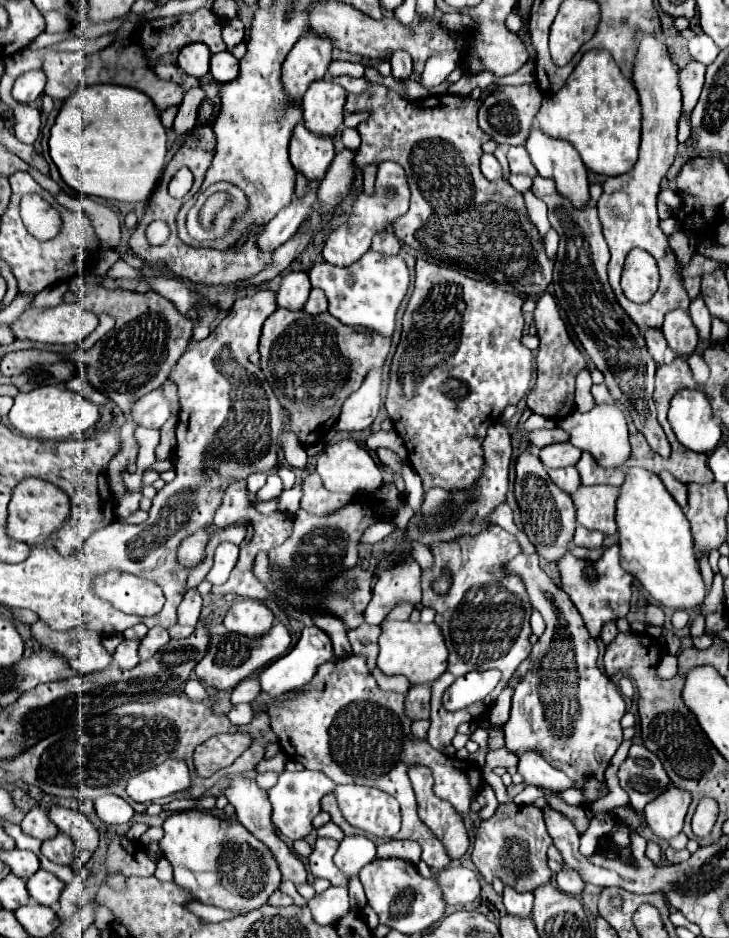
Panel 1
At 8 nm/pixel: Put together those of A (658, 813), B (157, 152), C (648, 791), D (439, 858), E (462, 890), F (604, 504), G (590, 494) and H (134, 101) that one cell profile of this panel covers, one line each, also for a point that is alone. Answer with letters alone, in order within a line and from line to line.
A
B H
C
D
E
F G

